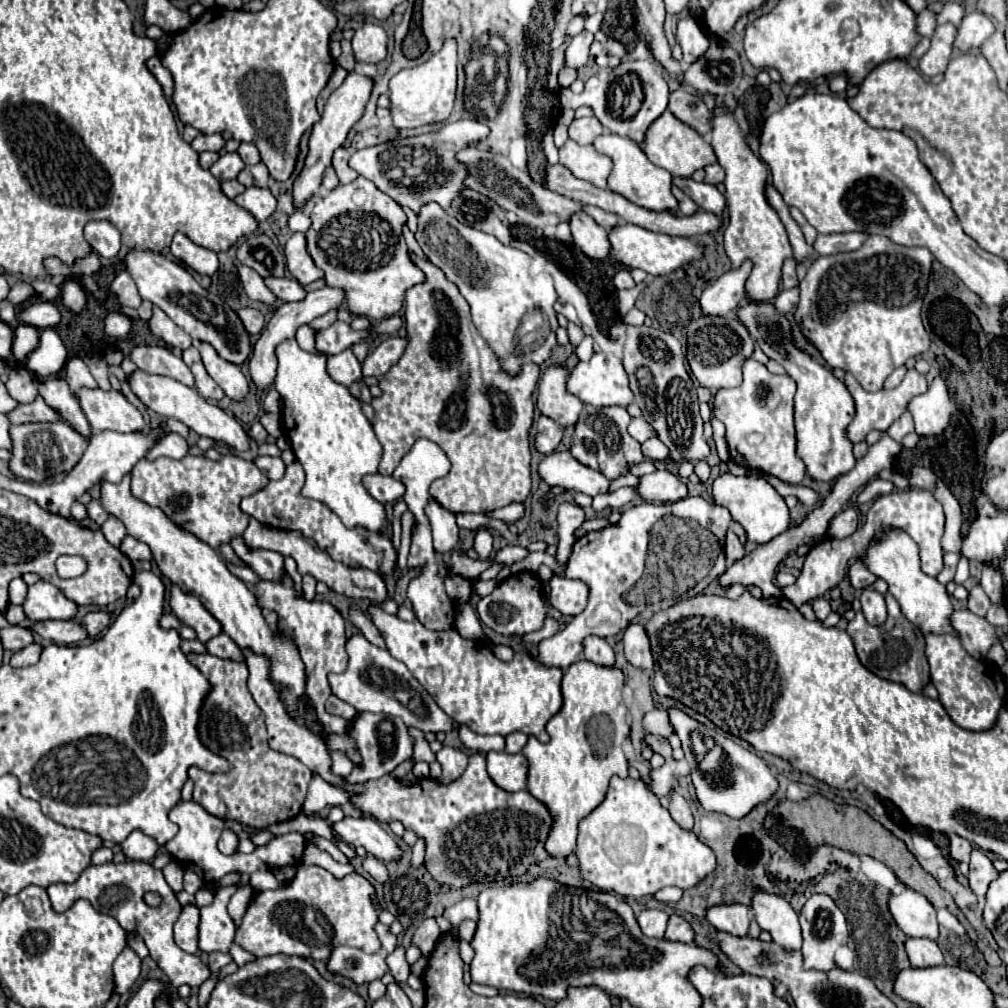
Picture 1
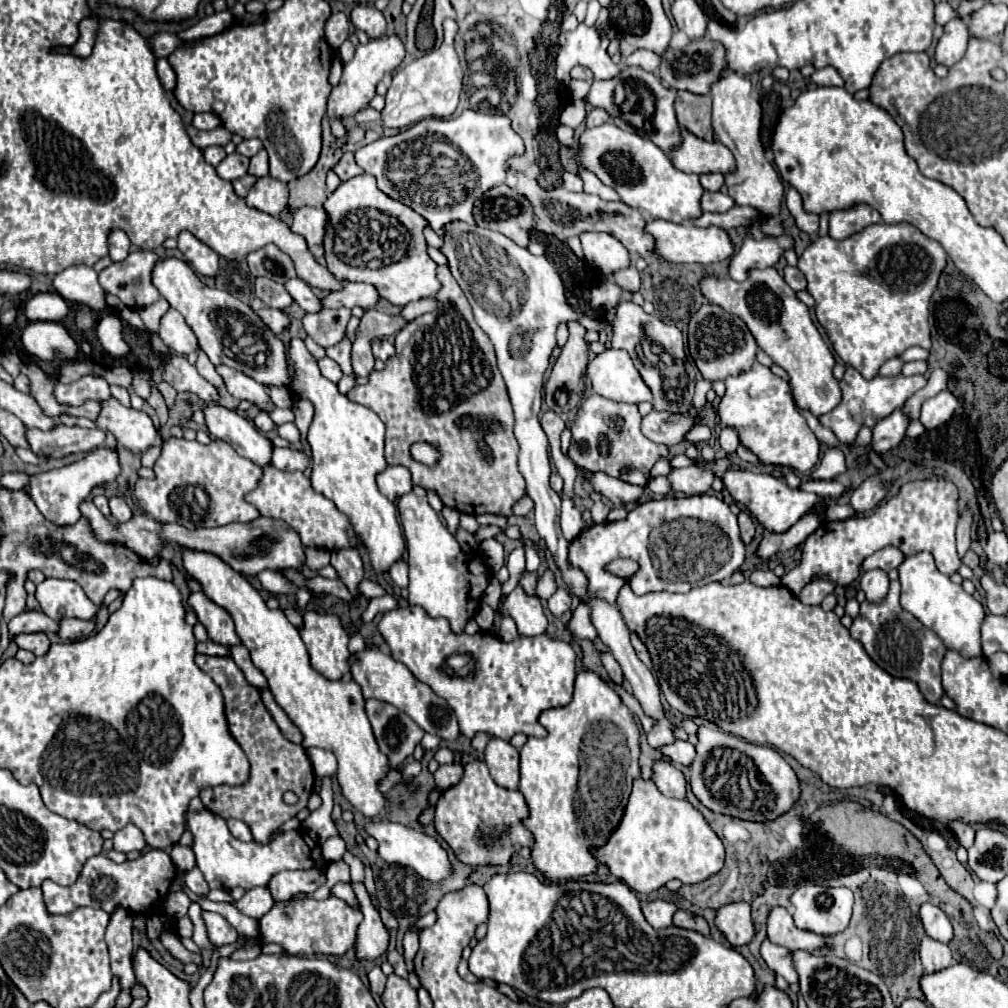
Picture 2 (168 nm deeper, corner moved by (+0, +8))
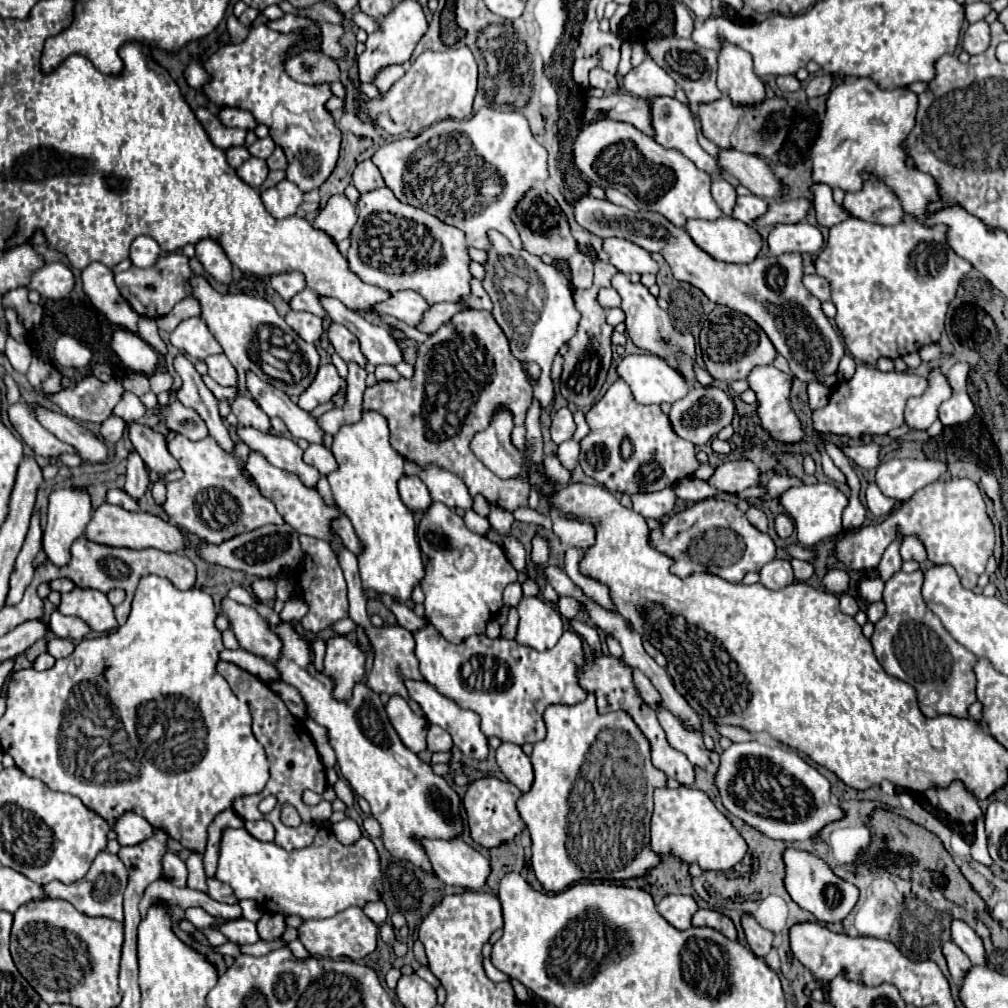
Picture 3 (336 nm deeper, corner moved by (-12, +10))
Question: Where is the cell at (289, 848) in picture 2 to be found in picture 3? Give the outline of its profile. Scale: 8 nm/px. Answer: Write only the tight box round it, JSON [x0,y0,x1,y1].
[216,829,382,919]

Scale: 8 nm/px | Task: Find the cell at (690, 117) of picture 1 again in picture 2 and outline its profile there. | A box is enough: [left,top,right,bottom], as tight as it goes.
[676,91,714,141]

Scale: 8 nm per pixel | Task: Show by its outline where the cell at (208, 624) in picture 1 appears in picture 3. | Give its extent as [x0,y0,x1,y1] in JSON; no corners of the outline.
[222,597,280,661]

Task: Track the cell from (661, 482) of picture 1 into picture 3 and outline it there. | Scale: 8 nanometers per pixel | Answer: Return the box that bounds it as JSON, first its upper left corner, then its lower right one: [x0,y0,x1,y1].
[708,461,758,493]

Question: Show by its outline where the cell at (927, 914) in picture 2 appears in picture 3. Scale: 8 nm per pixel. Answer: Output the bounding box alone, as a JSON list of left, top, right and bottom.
[950,919,986,965]

